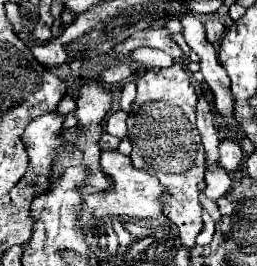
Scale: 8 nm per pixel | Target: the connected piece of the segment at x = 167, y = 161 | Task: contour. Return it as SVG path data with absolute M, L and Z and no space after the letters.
M148 26L144 30L134 33L126 39L126 42L115 45L114 51L128 54L136 48L154 48L154 50L162 50L168 54L168 59L173 59L173 64L167 68L146 68L145 72L136 80L137 95L132 104L132 110L128 114L126 126L128 126L128 140L132 144L132 152L130 152L130 160L134 162L136 168L148 172L148 174L156 174L156 178L160 180L160 186L164 188L162 192L162 204L164 204L164 216L168 216L180 232L180 240L184 246L188 246L190 250L196 244L196 236L202 230L202 206L198 202L198 182L204 178L204 170L206 170L206 152L196 128L196 92L194 86L190 84L190 74L183 63L183 52L173 40L170 40L170 34L166 32L164 26Z

